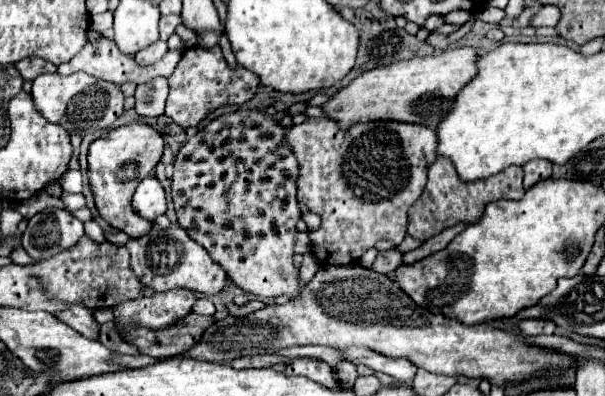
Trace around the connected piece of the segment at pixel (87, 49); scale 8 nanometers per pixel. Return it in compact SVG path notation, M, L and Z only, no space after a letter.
M101 37L97 43L87 43L71 61L67 63L61 63L57 67L57 71L61 75L69 75L69 73L77 73L77 71L85 71L89 75L95 75L97 79L105 79L105 81L111 81L111 83L117 83L117 85L123 85L127 81L133 81L133 83L147 83L149 79L155 79L155 77L169 77L173 73L173 69L177 67L181 59L181 51L169 51L161 61L157 61L155 65L149 65L149 67L139 67L135 63L133 57L125 55L119 51L119 47L115 45L113 39L107 39L107 37Z

